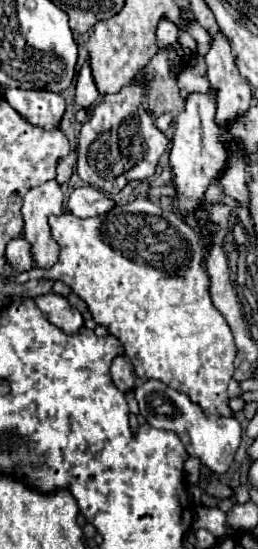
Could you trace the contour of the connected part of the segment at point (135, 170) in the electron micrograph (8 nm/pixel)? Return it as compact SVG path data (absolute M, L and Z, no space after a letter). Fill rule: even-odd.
M134 82L124 86L118 94L102 96L100 100L102 102L94 106L92 118L82 124L78 134L76 172L84 182L104 190L106 194L118 194L130 180L146 180L154 174L160 156L170 148L170 138L154 126L152 116L142 112Z

